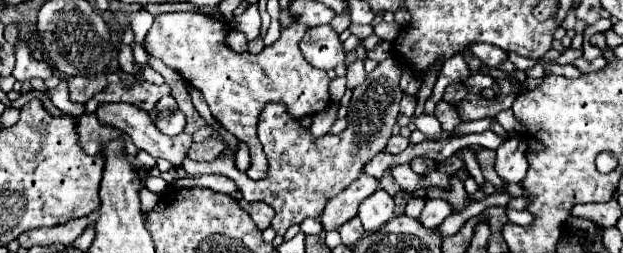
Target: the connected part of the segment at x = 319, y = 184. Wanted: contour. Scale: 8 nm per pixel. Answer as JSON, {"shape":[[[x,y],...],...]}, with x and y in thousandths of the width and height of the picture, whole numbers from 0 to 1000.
{"shape":[[[624,225],[612,241],[589,296],[586,328],[567,352],[567,383],[557,431],[557,510],[544,534],[518,534],[512,549],[502,549],[493,518],[477,494],[477,470],[464,462],[451,407],[432,407],[419,439],[413,510],[416,557],[422,565],[422,597],[432,628],[429,700],[419,715],[406,715],[396,700],[396,684],[387,684],[380,660],[374,660],[371,605],[364,605],[358,628],[345,628],[335,644],[313,644],[300,621],[294,668],[303,692],[368,692],[380,723],[393,794],[425,794],[441,826],[435,897],[445,929],[457,929],[467,889],[480,889],[496,858],[512,858],[525,794],[557,747],[583,684],[589,636],[596,636],[605,605],[618,597],[618,573],[628,542],[628,510],[640,455],[640,399],[647,383],[647,360],[640,352],[640,304],[644,265],[634,233]]]}

